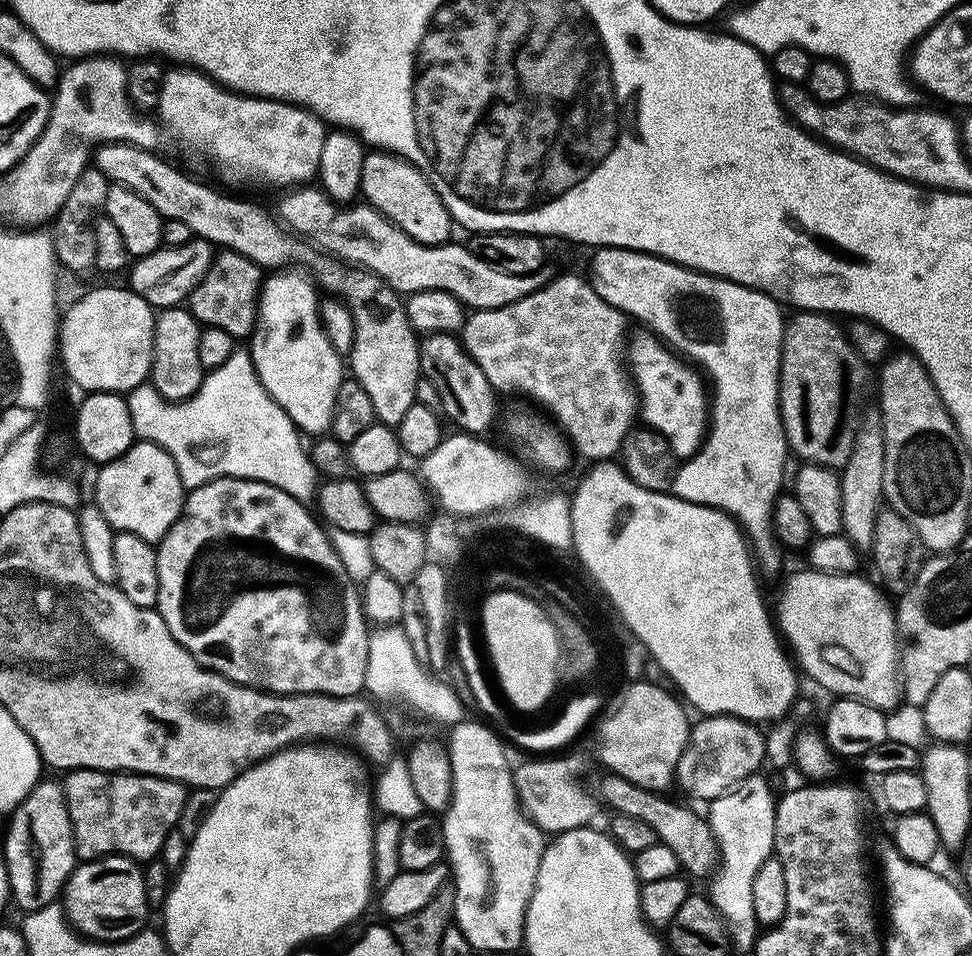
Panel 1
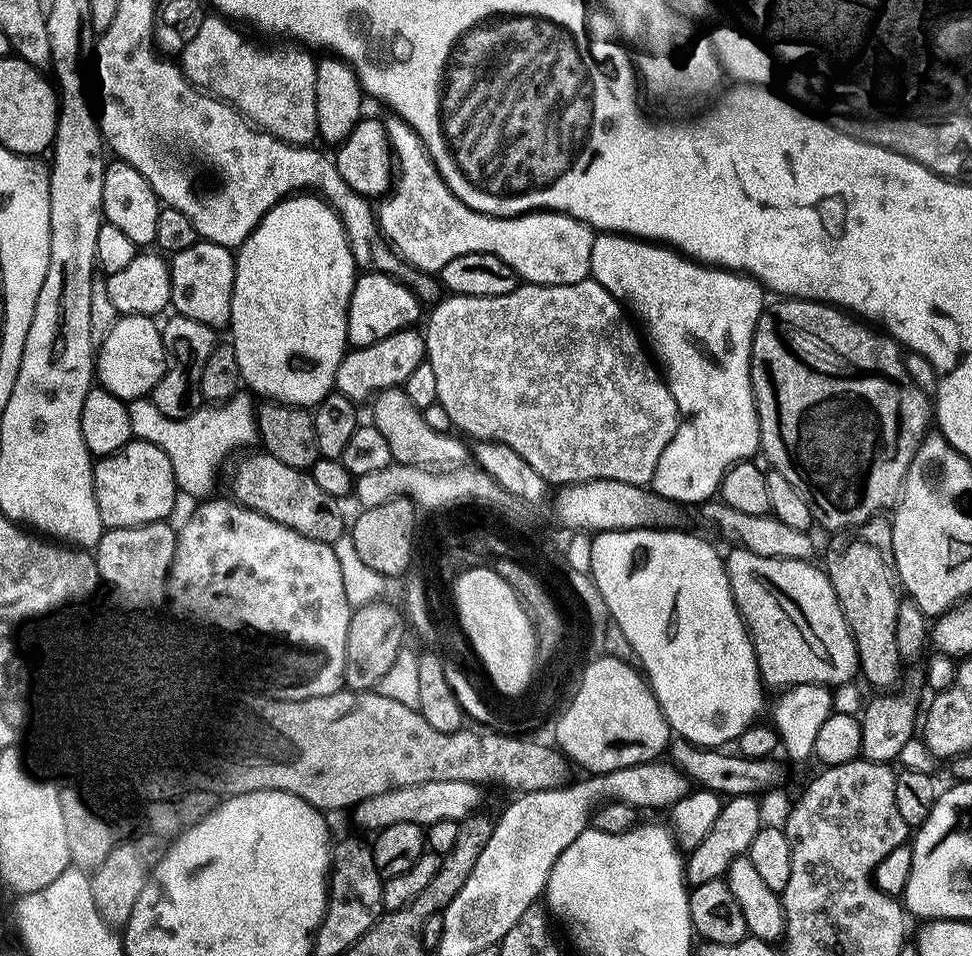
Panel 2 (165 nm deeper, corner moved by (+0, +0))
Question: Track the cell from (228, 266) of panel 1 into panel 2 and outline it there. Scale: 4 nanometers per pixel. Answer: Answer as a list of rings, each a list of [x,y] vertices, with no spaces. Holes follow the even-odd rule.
[[[198,242],[190,250],[175,253],[170,260],[172,274],[171,307],[179,315],[201,324],[206,330],[227,329],[232,322],[236,257],[233,249]]]

